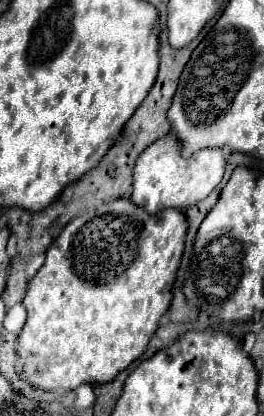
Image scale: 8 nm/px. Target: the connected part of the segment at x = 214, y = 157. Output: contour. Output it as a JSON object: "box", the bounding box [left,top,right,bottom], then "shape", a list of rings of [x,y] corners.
{"box":[132,133,226,215],"shape":[[[168,133],[154,141],[144,153],[138,157],[134,167],[134,191],[132,201],[144,207],[148,213],[156,215],[164,209],[186,209],[206,199],[214,187],[222,181],[226,169],[226,157],[220,147],[216,149],[200,149],[190,157],[182,155],[182,143],[174,133]]]}

